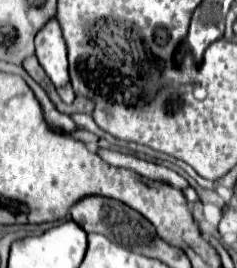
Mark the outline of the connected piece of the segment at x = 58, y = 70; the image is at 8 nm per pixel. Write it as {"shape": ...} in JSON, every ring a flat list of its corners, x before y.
{"shape":[[56,18,48,20,48,24,36,34,36,56,56,88,68,84,66,44]]}

